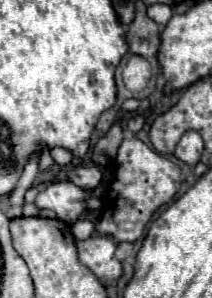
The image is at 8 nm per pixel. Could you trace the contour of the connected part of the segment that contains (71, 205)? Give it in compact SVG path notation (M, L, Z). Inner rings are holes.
M56 182L56 184L50 184L48 188L44 188L42 192L38 192L34 204L40 210L42 208L54 210L60 220L74 224L78 220L78 216L86 210L84 200L88 196L100 196L100 194L102 194L100 188L86 192L78 186L74 186L72 182Z

